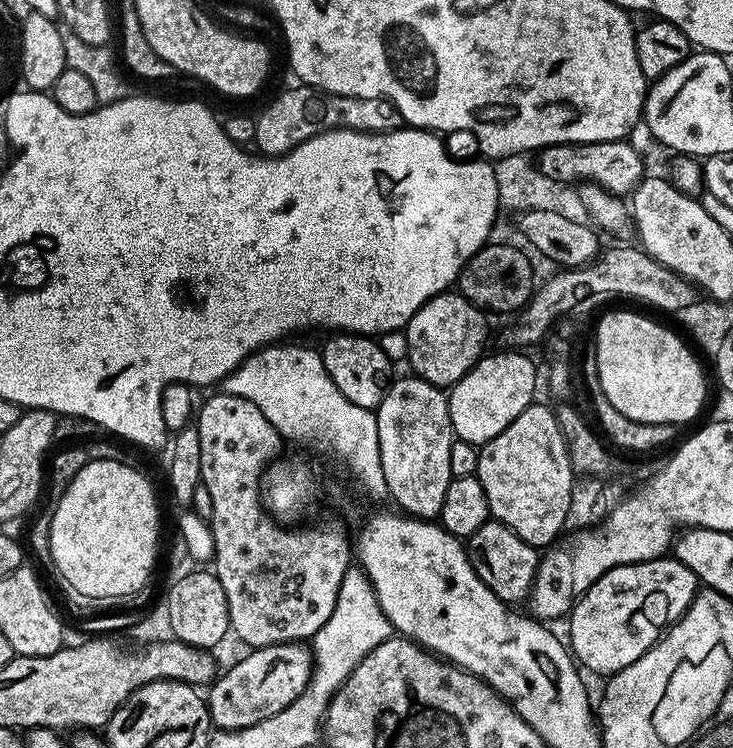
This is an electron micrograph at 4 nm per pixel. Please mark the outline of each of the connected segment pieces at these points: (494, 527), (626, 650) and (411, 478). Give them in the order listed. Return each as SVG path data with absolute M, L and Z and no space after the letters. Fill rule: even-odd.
M489 519L474 534L467 537L466 551L470 566L482 578L485 586L492 593L503 600L509 606L527 601L529 592L532 591L532 583L536 577L536 568L540 564L540 556L537 549L531 548L514 530L510 530L499 520Z
M675 558L644 560L641 564L611 568L572 605L566 620L566 640L573 657L585 669L588 667L603 678L621 672L655 646L665 629L675 624L691 606L697 591L695 574Z
M407 375L401 380L400 377L393 379L379 408L375 409L382 474L386 474L386 486L391 503L396 503L395 507L401 513L417 520L432 522L439 517L442 510L442 498L446 498L446 490L454 479L450 470L450 446L454 433L445 389L440 388L437 384L426 382L421 376Z

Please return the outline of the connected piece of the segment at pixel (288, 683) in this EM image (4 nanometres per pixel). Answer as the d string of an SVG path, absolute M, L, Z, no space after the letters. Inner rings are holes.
M303 643L254 648L247 654L229 672L221 671L207 689L208 715L217 729L242 730L286 710L312 677L312 653Z

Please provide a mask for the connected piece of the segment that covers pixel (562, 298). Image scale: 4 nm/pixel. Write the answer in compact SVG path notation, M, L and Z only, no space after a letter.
M640 246L635 248L612 248L609 252L601 251L596 259L590 264L585 264L582 268L566 268L557 271L557 276L552 276L544 285L537 287L531 295L531 300L518 312L516 321L501 334L501 345L507 346L512 350L528 350L531 344L536 344L545 339L553 331L556 320L563 316L568 316L579 309L580 304L587 299L596 297L597 294L606 294L609 298L625 296L628 300L641 300L644 304L649 304L652 308L661 308L664 312L675 314L684 306L690 306L698 300L698 288L696 284L680 276L672 269L668 269L662 262L656 261L654 257L648 255Z

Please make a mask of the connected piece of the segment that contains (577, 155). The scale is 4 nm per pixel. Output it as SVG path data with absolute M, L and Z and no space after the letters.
M611 140L601 144L551 144L548 148L539 149L540 173L571 186L581 182L601 184L608 192L621 198L627 197L646 176L644 160L634 145L624 140Z

